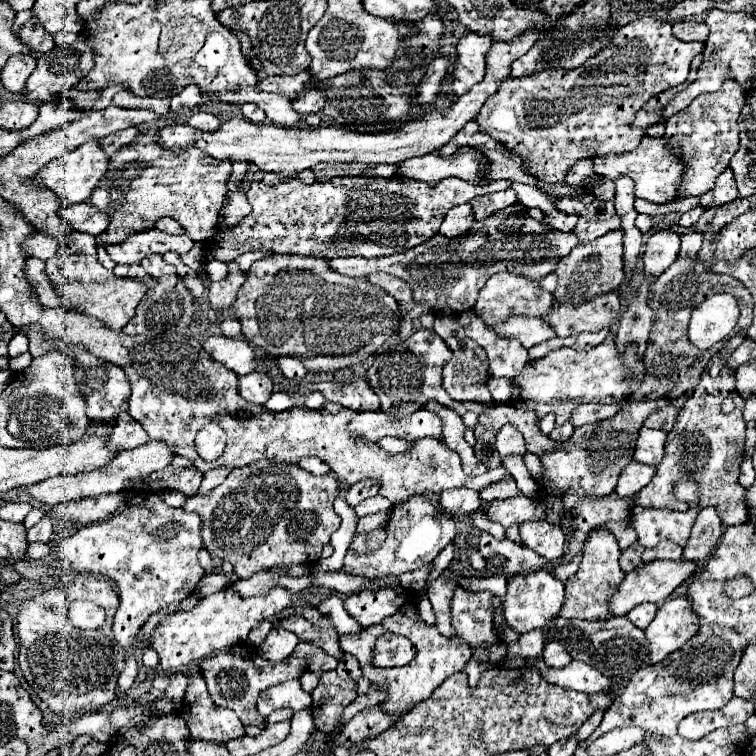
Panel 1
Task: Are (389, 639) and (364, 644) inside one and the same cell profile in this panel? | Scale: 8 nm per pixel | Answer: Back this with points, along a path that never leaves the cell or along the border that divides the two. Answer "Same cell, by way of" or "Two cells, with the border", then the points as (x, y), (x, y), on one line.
Two cells, with the border (415, 649), (415, 646), (405, 636), (385, 633), (385, 635), (380, 636), (375, 641), (375, 652), (374, 656), (372, 656)

